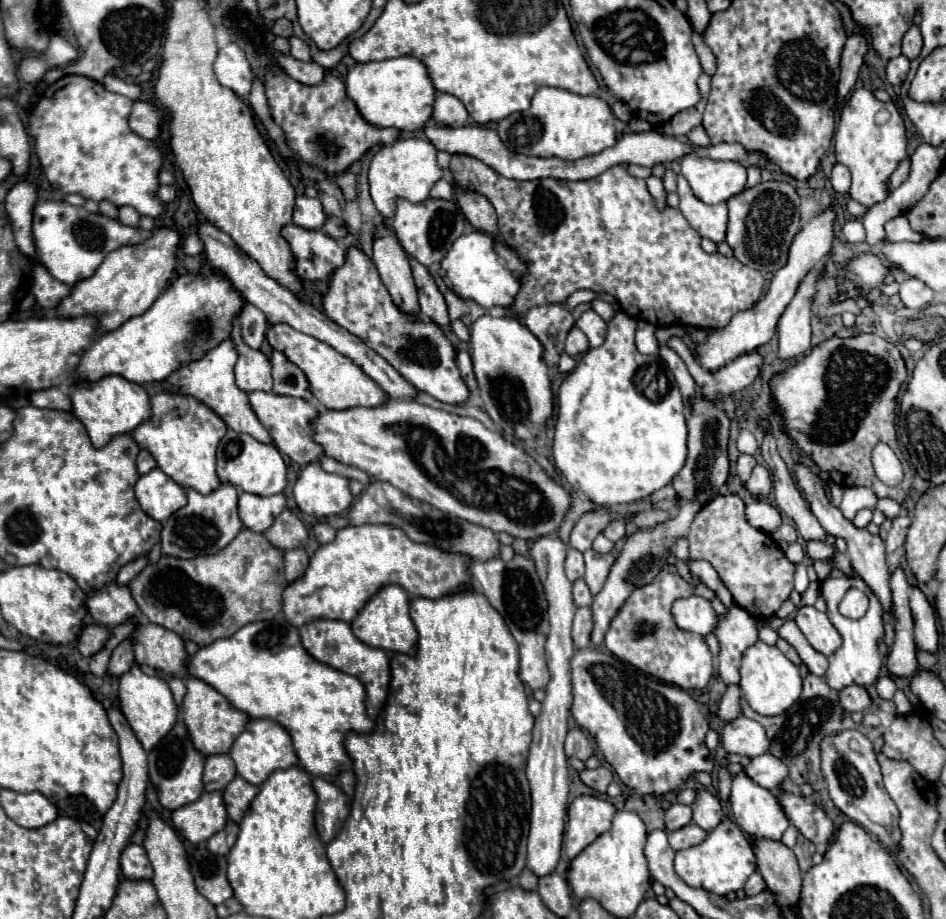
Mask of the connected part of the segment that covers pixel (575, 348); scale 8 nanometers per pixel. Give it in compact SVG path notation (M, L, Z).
M573 326L571 330L569 330L569 336L567 336L567 340L565 340L565 352L569 354L569 356L573 356L573 358L577 358L577 356L581 356L581 354L585 354L589 350L589 342L587 342L587 336L577 328L577 326Z

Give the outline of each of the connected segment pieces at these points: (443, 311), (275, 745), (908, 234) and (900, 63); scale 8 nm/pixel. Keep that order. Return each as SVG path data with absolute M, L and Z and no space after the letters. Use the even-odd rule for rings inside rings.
M409 256L409 264L413 270L413 278L419 290L419 304L421 304L421 314L431 318L433 322L437 322L439 326L447 326L449 324L449 316L447 316L447 306L445 300L435 284L435 280L429 276L427 268L419 262L415 262L415 258Z
M251 718L245 730L233 742L229 756L237 766L237 774L255 786L261 786L275 770L287 770L299 762L287 730L279 722L267 718Z
M897 216L897 218L889 220L887 226L885 226L885 232L887 232L887 240L913 240L913 242L919 242L919 240L925 238L923 234L917 234L917 232L911 230L905 216Z
M897 56L897 58L889 60L889 64L887 64L887 80L891 84L903 84L907 72L909 72L909 60L905 56Z

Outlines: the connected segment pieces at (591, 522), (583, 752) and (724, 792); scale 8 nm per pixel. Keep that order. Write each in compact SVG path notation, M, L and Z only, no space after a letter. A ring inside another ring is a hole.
M601 510L601 512L587 512L579 518L579 522L575 524L573 532L571 532L571 542L569 546L575 550L589 550L595 536L603 532L603 528L609 524L609 520L617 518L615 512L611 510Z
M573 728L567 732L567 740L565 740L565 752L567 756L577 756L579 760L587 760L589 756L593 756L593 746L587 738L587 734L581 728Z
M721 766L719 768L719 794L721 794L723 800L727 800L729 792L731 792L731 780L733 780L733 776L731 776L729 768Z

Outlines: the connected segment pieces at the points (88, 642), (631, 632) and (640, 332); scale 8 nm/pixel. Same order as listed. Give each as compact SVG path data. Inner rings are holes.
M85 626L79 634L77 648L85 658L91 658L95 652L103 648L107 638L109 638L109 632L105 626Z
M669 570L657 574L657 578L637 588L619 614L611 620L611 626L605 634L605 646L621 660L633 664L635 668L663 680L675 684L683 690L705 690L713 676L713 656L703 636L677 628L671 618L671 604L677 598L691 596L693 588Z
M639 322L637 326L637 336L635 336L637 350L641 354L655 354L657 352L657 338L655 338L655 326L649 322Z

